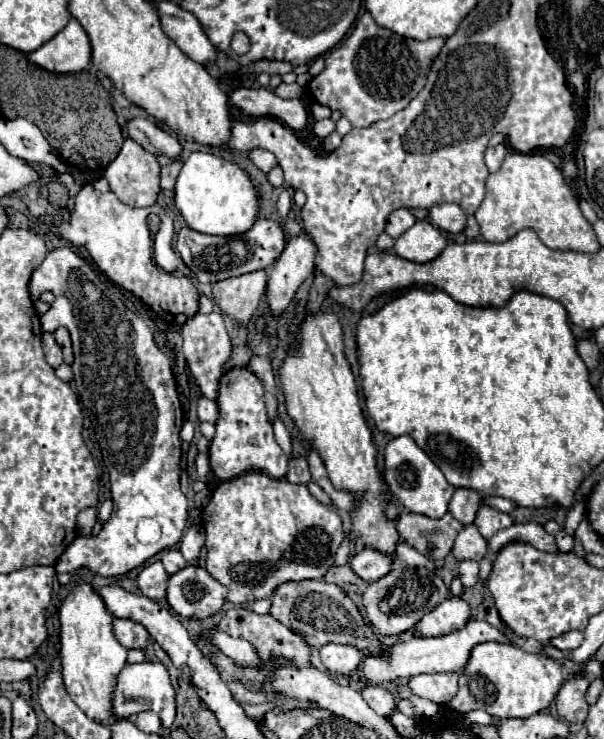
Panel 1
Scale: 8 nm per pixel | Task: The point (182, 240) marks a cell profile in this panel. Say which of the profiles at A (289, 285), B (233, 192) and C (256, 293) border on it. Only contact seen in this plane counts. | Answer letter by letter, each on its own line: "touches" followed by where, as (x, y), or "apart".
A: touches (280, 253)
B: touches (220, 235)
C: touches (238, 275)

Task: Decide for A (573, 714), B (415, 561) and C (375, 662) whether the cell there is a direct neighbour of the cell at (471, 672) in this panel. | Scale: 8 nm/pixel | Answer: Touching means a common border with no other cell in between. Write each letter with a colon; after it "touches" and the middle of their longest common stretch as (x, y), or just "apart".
A: touches (559, 688)
B: apart
C: touches (480, 643)

